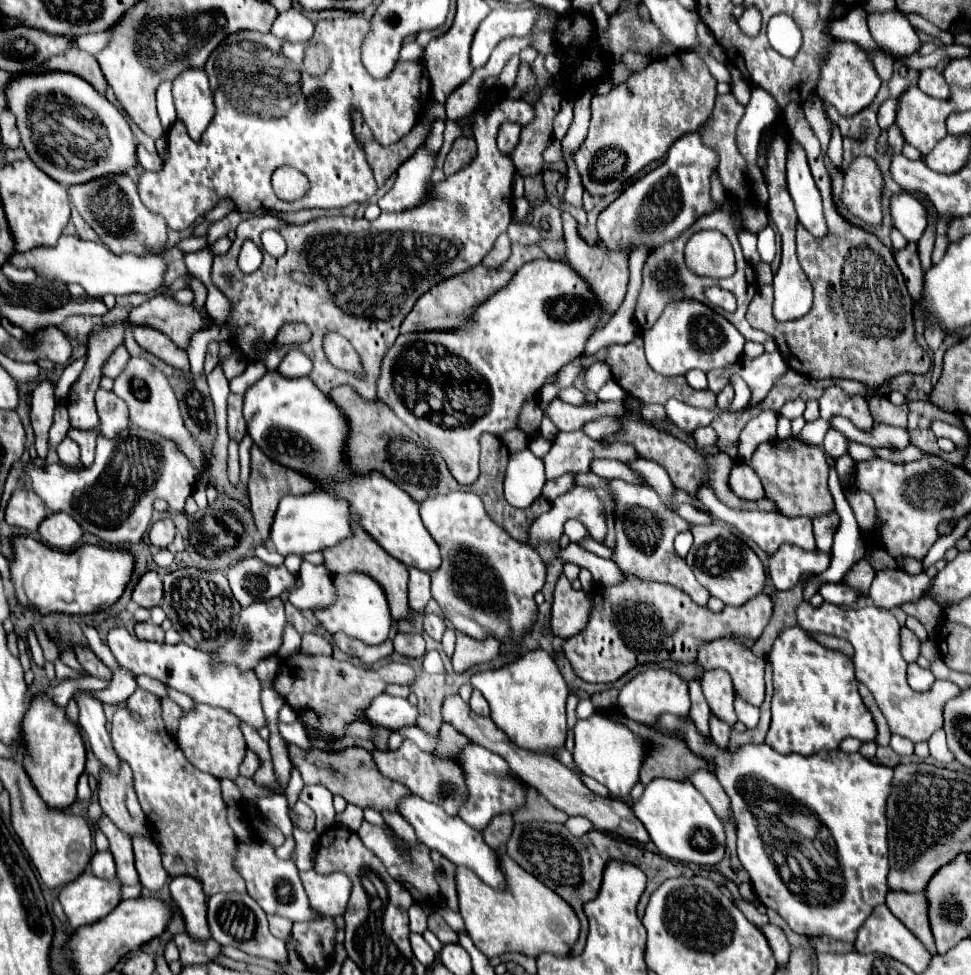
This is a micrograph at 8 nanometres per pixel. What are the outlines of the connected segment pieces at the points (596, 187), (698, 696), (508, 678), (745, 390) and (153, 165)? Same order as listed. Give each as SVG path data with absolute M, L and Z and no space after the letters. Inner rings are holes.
M675 52L651 62L605 96L593 96L589 136L573 155L585 190L597 196L611 194L647 164L663 158L679 136L697 130L711 116L716 86L717 80L695 52ZM587 152L595 152L595 156L587 158Z
M699 680L689 682L689 696L691 696L691 720L697 728L697 732L701 732L701 736L709 738L709 706L705 702L705 696L701 692Z
M531 650L501 668L477 672L471 676L471 686L481 690L491 706L491 718L517 746L533 752L553 754L555 748L565 744L565 702L569 688L553 656L545 650Z
M733 376L731 382L735 384L735 398L733 398L733 404L729 404L727 412L737 412L737 410L743 410L749 404L749 400L751 400L751 388L739 376Z
M139 144L137 145L137 160L147 171L160 171L164 166L164 161L157 153L151 154Z

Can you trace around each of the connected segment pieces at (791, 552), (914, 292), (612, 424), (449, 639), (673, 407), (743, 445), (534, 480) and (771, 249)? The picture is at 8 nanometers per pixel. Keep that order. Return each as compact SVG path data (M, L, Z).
M783 544L769 560L771 580L777 590L791 590L803 572L821 574L831 564L831 554L815 548L813 552L805 552L795 544Z
M909 242L907 248L897 250L895 262L897 262L901 274L905 276L905 284L907 284L907 290L909 290L913 302L917 302L917 296L921 296L921 280L923 280L923 270L921 270L921 264L917 258L917 244Z
M603 416L603 418L597 418L597 420L591 420L583 426L583 432L593 438L593 440L605 440L609 436L615 436L621 432L621 420L619 418L609 418L609 416Z
M447 628L441 640L442 648L443 650L445 650L445 654L447 654L447 656L451 656L451 654L453 654L453 650L455 650L455 644L456 644L455 631L451 628Z
M671 398L667 404L665 404L665 412L667 412L667 418L677 424L681 430L685 432L693 432L695 428L699 426L707 426L711 424L721 412L721 408L713 408L713 410L705 410L705 408L693 408L693 406L687 406L675 398Z
M763 410L757 418L749 420L749 424L741 430L739 436L739 458L749 460L761 442L769 442L777 438L777 418L779 414L773 410Z
M529 448L513 452L505 474L505 500L515 508L527 508L541 494L545 484L543 460Z
M767 226L765 230L761 230L757 234L757 250L759 250L759 258L765 264L771 264L775 258L775 232L771 226Z

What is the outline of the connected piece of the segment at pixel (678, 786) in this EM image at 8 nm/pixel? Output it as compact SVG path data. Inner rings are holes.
M657 778L645 786L643 796L635 800L631 808L663 856L703 866L715 866L721 862L725 854L723 824L691 782Z

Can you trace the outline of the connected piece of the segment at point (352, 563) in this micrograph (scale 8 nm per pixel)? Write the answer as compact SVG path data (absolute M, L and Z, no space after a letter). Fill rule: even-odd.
M361 526L355 528L353 538L339 542L333 548L323 550L325 556L325 566L333 572L333 574L349 574L349 572L365 572L367 576L373 576L373 580L377 580L377 584L381 584L385 598L389 600L389 612L391 612L391 620L393 622L403 622L403 620L411 620L411 608L409 608L409 600L407 600L407 580L409 580L409 572L407 566L401 564L399 560L395 560L391 554L387 554Z

